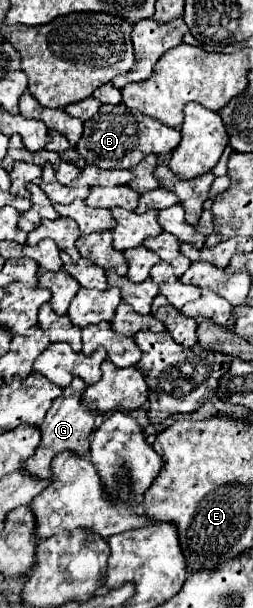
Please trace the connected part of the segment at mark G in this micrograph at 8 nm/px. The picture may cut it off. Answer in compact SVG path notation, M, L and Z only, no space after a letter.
M75 379L67 389L63 389L63 395L59 399L55 399L53 407L49 409L49 413L45 415L43 423L37 425L39 431L41 431L41 445L35 449L35 453L25 459L23 463L23 471L29 473L31 477L35 479L47 479L47 475L51 475L51 459L57 455L57 453L63 453L63 451L79 451L83 447L87 447L89 443L89 437L91 433L95 431L97 427L97 413L91 413L87 411L83 405L81 405L81 395L85 391L85 383Z

